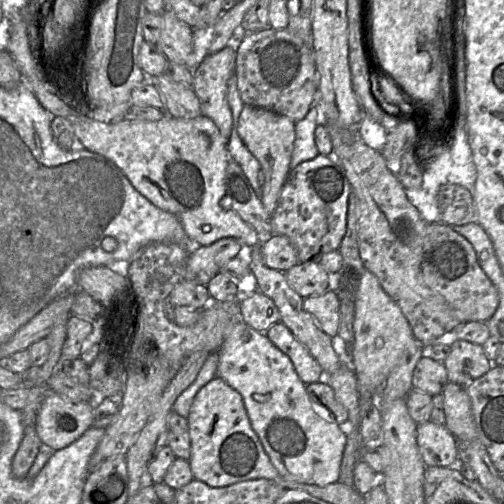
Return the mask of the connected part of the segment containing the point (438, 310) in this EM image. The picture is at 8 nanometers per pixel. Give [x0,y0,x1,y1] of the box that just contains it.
[321,121,499,346]

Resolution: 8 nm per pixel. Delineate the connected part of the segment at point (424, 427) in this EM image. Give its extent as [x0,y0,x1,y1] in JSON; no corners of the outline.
[417,420,458,467]

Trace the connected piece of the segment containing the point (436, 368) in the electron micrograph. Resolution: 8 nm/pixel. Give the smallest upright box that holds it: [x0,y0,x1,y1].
[412,356,449,396]

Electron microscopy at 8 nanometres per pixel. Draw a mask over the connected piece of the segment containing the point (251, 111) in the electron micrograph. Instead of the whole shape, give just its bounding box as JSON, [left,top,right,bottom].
[238,105,295,214]

